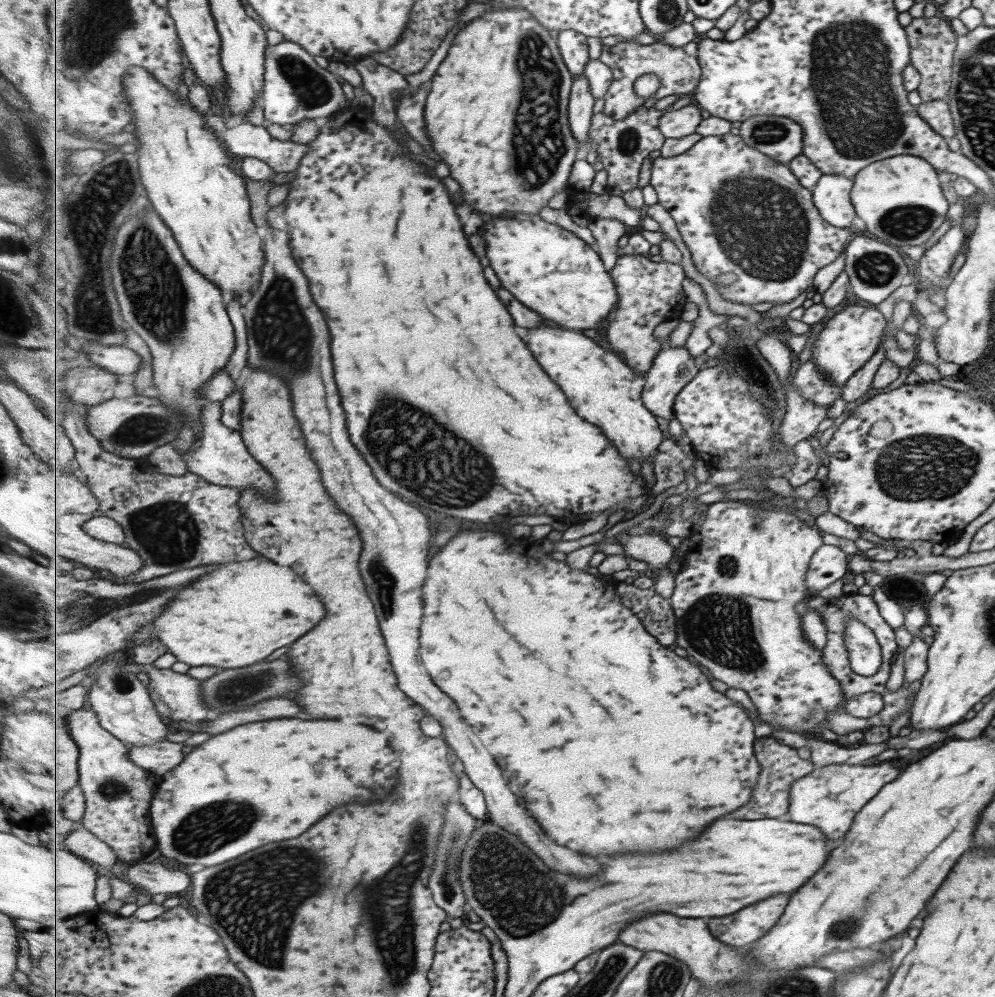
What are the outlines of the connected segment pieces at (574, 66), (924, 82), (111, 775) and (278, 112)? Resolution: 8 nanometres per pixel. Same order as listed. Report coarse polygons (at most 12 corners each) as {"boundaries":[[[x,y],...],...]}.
{"boundaries":[[[563,30],[557,39],[575,80],[589,62],[587,36]],[[941,16],[904,26],[922,102],[945,99],[956,34]],[[87,706],[67,712],[81,754],[81,826],[121,861],[158,846],[160,782]],[[300,44],[269,45],[261,106],[271,124],[346,109],[338,76]]]}

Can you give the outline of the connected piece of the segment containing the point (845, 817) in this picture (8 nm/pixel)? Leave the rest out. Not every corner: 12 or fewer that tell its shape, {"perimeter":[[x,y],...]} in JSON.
{"perimeter":[[830,764],[791,787],[787,820],[833,844],[899,769]]}

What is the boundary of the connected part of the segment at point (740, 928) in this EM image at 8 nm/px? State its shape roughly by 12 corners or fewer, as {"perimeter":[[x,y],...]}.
{"perimeter":[[789,894],[723,918],[721,940],[739,948],[780,922]]}

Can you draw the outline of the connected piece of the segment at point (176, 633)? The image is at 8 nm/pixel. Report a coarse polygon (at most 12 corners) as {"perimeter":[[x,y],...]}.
{"perimeter":[[291,568],[201,576],[155,620],[192,667],[243,668],[327,614]]}

